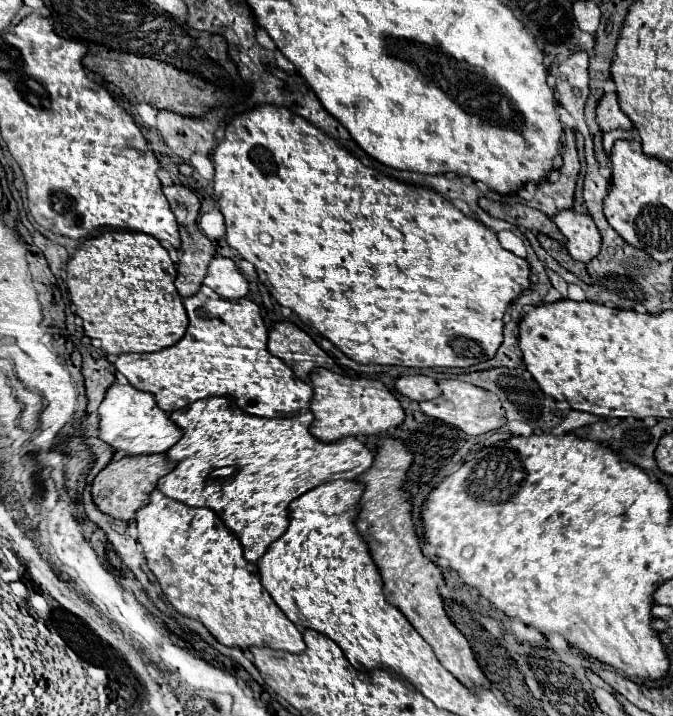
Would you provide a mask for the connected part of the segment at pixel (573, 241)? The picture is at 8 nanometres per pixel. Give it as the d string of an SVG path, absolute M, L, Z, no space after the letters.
M562 210L562 214L558 214L554 222L566 236L566 248L574 260L588 264L600 254L602 236L590 216L578 214L574 210Z

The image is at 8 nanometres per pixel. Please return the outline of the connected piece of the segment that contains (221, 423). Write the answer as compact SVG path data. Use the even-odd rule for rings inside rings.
M204 398L196 400L184 410L172 412L172 422L184 432L180 442L170 450L168 460L178 462L172 472L158 480L158 490L168 498L178 500L192 508L210 508L232 530L248 562L258 562L266 548L278 540L288 528L288 504L308 490L330 480L354 480L372 466L374 454L354 436L340 438L338 442L322 442L308 432L312 412L300 412L290 418L254 418L244 414L230 398Z

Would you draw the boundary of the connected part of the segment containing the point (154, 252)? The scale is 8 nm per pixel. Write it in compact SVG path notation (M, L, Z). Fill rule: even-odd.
M108 230L82 242L82 246L70 258L66 274L70 300L78 308L76 314L84 320L84 332L90 338L98 338L106 354L118 356L122 352L158 352L174 346L186 334L188 316L182 298L174 288L176 266L154 236L142 232Z

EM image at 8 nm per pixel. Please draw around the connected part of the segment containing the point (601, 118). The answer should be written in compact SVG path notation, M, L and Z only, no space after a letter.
M616 92L604 94L604 98L598 104L596 118L598 118L598 126L600 126L602 132L610 132L610 130L616 130L616 128L622 128L622 130L632 130L634 128L632 120L620 110Z

